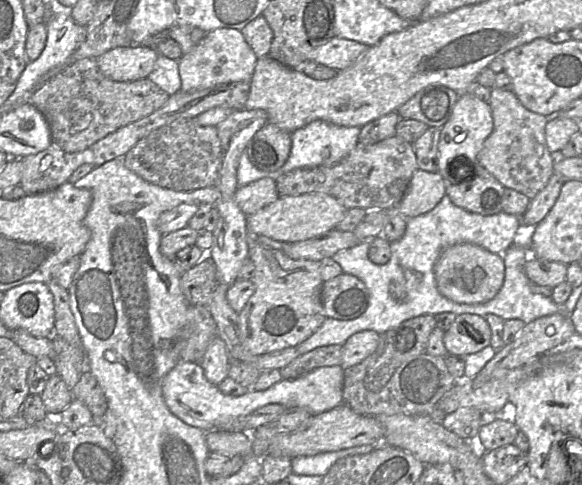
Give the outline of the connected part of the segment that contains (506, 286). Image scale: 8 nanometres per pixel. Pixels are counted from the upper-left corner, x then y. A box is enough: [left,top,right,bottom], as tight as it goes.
[295,194,561,355]

